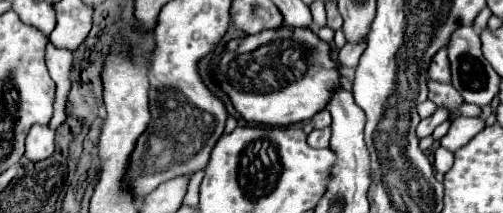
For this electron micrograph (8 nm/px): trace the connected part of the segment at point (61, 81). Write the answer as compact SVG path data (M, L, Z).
M46 47L46 65L50 71L50 77L56 83L56 103L54 103L54 117L50 121L50 129L56 131L58 127L64 125L66 121L66 101L68 93L72 87L70 81L70 71L72 71L72 53L66 49L56 49L56 47Z

